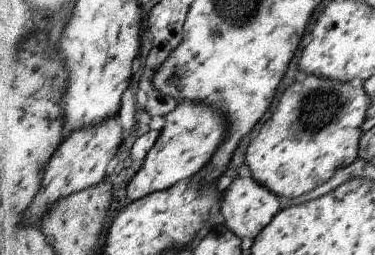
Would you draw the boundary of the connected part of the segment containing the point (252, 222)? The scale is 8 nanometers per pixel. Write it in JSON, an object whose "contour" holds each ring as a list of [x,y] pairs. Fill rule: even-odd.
{"contour":[[[236,177],[222,201],[225,223],[242,239],[255,239],[280,211],[280,197],[255,178]]]}

